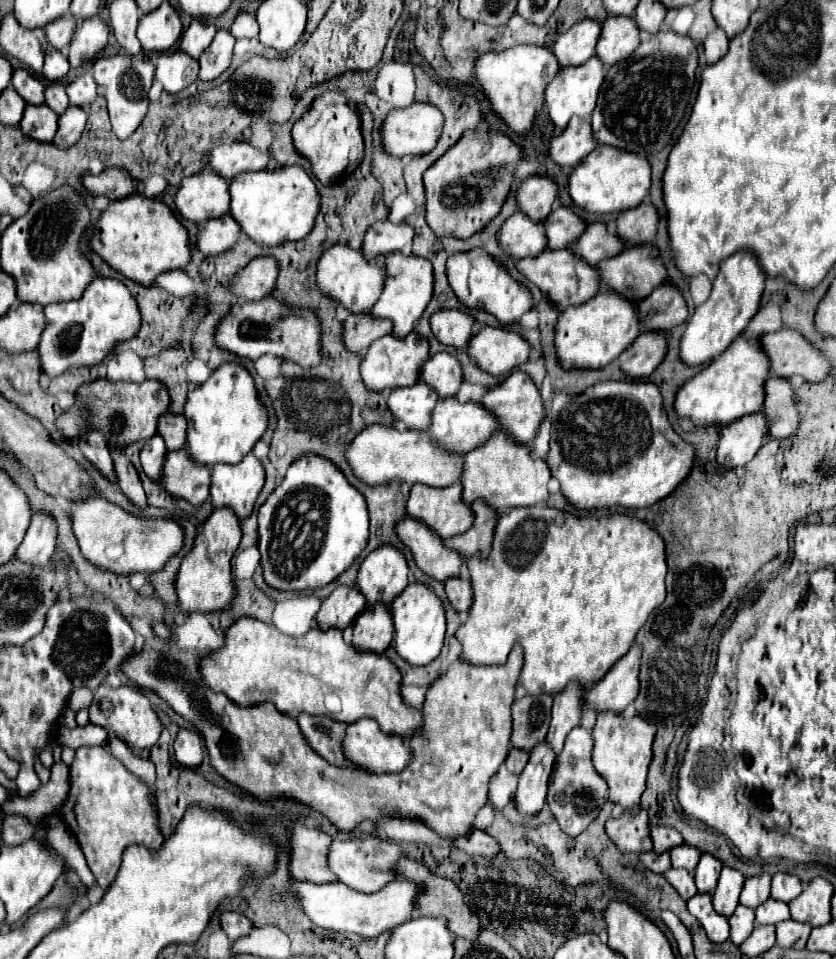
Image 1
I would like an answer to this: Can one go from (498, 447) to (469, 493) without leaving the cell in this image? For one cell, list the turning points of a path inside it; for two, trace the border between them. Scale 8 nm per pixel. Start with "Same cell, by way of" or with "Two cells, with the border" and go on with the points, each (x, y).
Same cell, by way of (487, 488)

